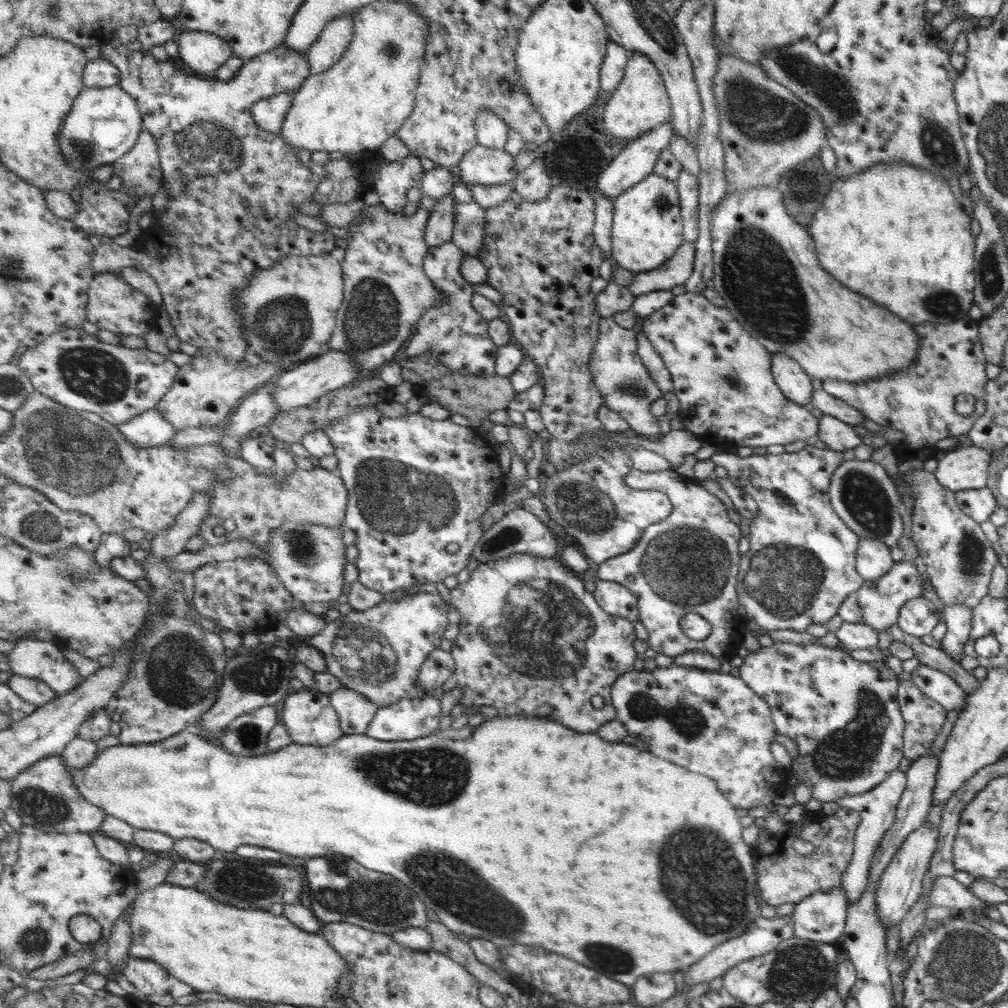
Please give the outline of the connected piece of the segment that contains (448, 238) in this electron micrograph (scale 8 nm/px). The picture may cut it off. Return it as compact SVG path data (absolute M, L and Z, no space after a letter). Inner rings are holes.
M452 194L437 201L431 212L426 228L426 243L438 247L451 242L454 238L455 218L457 218L457 200Z

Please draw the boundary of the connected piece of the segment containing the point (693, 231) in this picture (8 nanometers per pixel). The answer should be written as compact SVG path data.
M683 170L676 184L680 200L682 201L682 217L683 224L685 225L686 240L694 244L698 236L698 193L696 180L693 175Z

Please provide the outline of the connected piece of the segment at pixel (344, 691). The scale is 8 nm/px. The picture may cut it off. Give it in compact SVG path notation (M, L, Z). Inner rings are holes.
M339 687L330 694L331 704L339 713L345 735L365 734L379 706L353 688Z

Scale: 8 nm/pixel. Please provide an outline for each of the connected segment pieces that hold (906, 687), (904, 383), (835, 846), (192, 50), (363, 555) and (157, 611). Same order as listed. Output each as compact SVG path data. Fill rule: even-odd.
M911 680L898 681L896 701L904 722L901 752L912 762L929 750L945 722L946 710L927 698Z
M968 315L947 325L917 324L913 332L919 336L917 359L911 367L895 374L881 375L860 383L823 379L821 390L863 414L863 418L893 428L903 434L903 440L892 444L897 460L921 460L937 456L935 443L941 438L965 438L971 425L983 412L983 388L987 382L984 373L986 360L977 337L978 321ZM957 394L974 398L974 408L969 415L959 415L953 410Z
M837 808L831 815L822 812L807 812L794 823L785 824L786 830L769 832L765 827L758 833L755 847L755 880L758 890L758 906L761 903L769 906L793 904L803 900L813 892L831 892L841 882L842 872L847 867L853 852L853 832L859 824L859 814L853 810ZM843 818L843 822L839 822ZM793 830L797 837L810 842L813 850L810 854L798 854L792 847Z
M194 30L183 31L176 40L179 58L191 68L194 75L205 78L216 78L219 68L222 68L233 56L234 49L229 41L211 32Z
M363 405L357 407L351 414L343 416L341 419L335 419L333 423L329 423L324 428L327 436L331 438L335 446L335 456L338 459L337 472L343 477L344 483L350 492L348 500L348 509L344 526L353 530L357 535L355 546L358 548L359 556L355 563L358 569L358 578L368 588L381 592L383 594L397 593L398 591L407 591L416 584L427 584L427 582L440 582L445 580L447 576L466 571L469 566L469 558L474 555L474 548L483 537L483 530L479 526L479 518L481 514L485 514L489 506L497 502L497 498L501 499L505 494L505 486L508 475L501 473L499 466L499 452L490 446L485 435L477 432L473 426L465 427L451 422L449 418L445 420L431 419L421 411L409 413L401 417L388 418L379 412L376 405ZM448 544L456 544L459 550L455 554L447 552Z
M199 491L187 506L187 510L183 512L182 516L179 516L178 522L174 524L173 528L167 528L158 536L151 537L150 556L144 562L147 570L145 579L153 587L149 593L152 599L151 621L139 638L137 652L133 654L134 660L130 667L130 675L127 676L125 686L119 690L118 697L115 699L117 707L114 725L120 744L123 746L158 743L171 738L173 734L192 729L193 726L201 722L207 711L211 710L213 703L219 698L219 691L223 688L223 679L226 678L226 667L230 660L225 655L223 640L215 631L210 632L202 628L199 624L198 612L191 611L187 606L181 574L175 573L166 564L166 558L182 554L189 538L201 533L205 518L211 510L211 500L213 500L211 493ZM164 604L168 604L169 610L167 612L163 610Z

